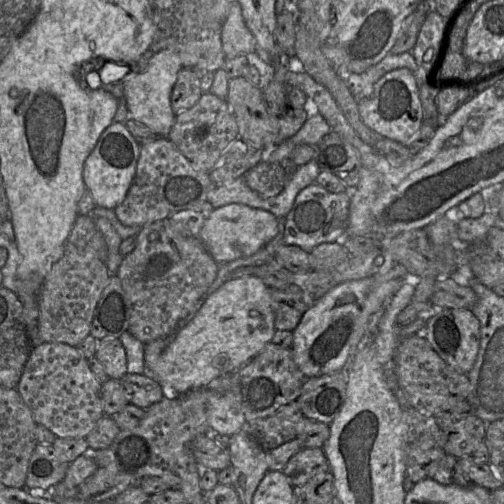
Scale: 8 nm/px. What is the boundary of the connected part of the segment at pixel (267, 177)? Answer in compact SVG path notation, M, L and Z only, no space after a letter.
M259 161L243 176L251 190L262 198L270 198L283 190L288 173L279 163Z

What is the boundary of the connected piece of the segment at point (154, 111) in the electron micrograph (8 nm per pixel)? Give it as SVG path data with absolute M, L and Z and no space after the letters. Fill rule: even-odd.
M163 49L155 53L148 62L147 67L139 71L128 71L127 67L121 66L122 71L127 74L122 78L123 96L126 99L128 108L127 119L132 118L143 123L158 137L167 137L177 116L171 107L171 93L178 72L182 68L179 56L169 49Z

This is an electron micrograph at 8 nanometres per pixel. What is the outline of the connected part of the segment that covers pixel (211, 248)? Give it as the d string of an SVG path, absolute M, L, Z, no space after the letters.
M227 204L214 208L203 227L198 239L217 264L249 257L271 241L278 232L278 218L272 213L243 204Z

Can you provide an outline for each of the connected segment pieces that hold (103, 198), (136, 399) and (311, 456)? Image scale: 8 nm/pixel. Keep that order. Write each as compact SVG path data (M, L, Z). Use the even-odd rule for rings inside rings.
M113 122L102 132L83 165L83 181L96 206L114 209L124 200L136 173L140 148L123 122Z
M126 373L121 378L129 403L146 409L164 398L164 388L144 374Z
M302 448L289 459L282 472L292 486L299 486L316 474L325 474L330 470L322 448Z

